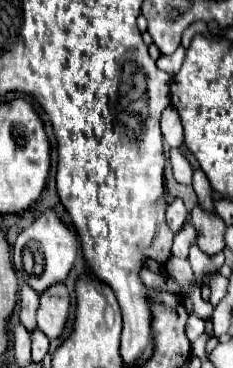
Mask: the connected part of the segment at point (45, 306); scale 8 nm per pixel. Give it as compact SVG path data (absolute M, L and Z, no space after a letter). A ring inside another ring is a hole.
M55 285L55 289L47 289L47 293L41 293L39 297L41 297L41 305L37 313L39 329L49 339L59 339L69 319L71 295L65 285Z

